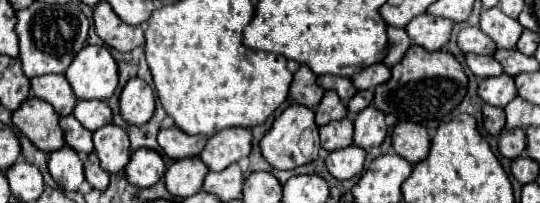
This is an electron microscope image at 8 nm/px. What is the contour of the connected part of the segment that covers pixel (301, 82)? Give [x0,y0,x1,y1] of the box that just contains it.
[289,67,323,109]

